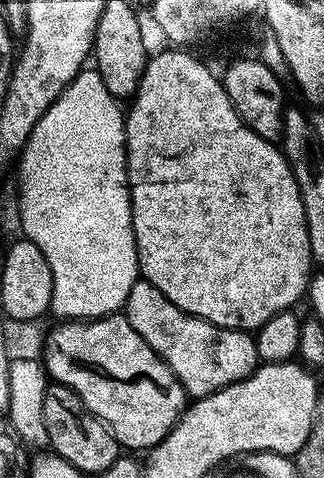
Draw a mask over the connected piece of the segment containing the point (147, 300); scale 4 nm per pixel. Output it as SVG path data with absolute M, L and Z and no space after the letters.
M137 279L126 298L122 315L171 372L181 381L188 380L189 389L201 388L199 391L207 394L217 388L225 388L235 380L243 380L258 367L256 341L247 331L220 328L202 318L186 314L146 279Z

